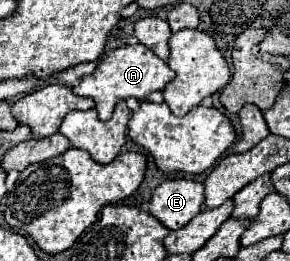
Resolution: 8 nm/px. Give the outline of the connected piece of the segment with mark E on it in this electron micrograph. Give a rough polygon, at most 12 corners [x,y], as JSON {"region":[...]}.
{"region":[[170,179],[154,189],[150,215],[168,229],[202,211],[204,185]]}

